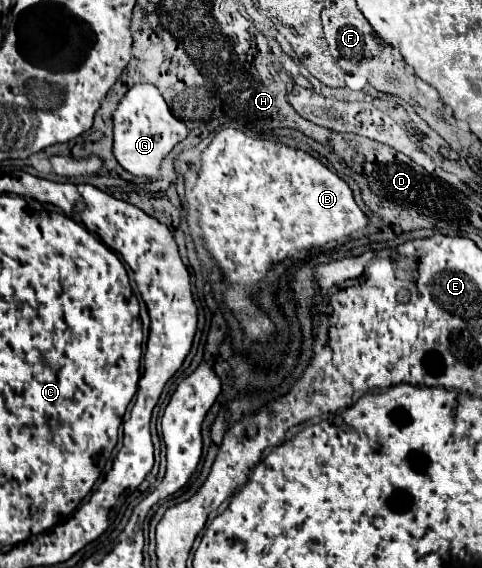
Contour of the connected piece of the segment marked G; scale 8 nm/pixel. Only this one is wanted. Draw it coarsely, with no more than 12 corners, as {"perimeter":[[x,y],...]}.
{"perimeter":[[131,86],[113,114],[113,154],[155,178],[187,136],[159,88]]}

